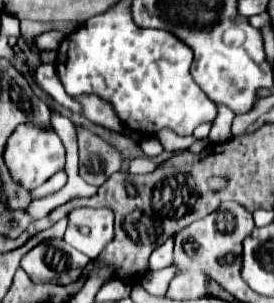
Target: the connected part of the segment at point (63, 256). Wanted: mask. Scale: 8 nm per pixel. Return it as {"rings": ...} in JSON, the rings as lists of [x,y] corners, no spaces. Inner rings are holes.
{"rings":[[[52,238],[26,252],[20,266],[34,282],[68,284],[80,278],[86,262],[88,256],[74,250],[62,238]]]}

